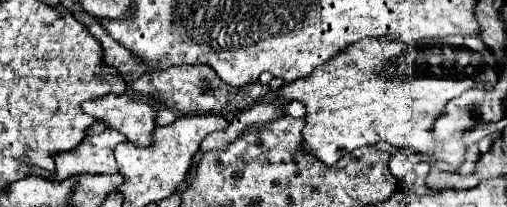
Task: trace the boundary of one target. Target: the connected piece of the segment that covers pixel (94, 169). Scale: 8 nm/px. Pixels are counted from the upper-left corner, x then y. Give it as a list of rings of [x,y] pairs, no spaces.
[[[107,128],[97,136],[87,136],[77,148],[69,152],[59,152],[53,156],[55,170],[43,170],[39,166],[31,166],[33,176],[41,176],[53,182],[63,182],[69,176],[89,172],[89,174],[117,174],[117,162],[113,156],[113,148],[125,142],[123,134]]]

